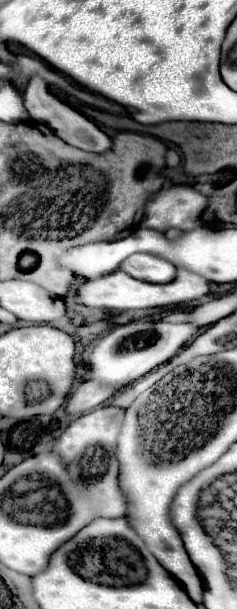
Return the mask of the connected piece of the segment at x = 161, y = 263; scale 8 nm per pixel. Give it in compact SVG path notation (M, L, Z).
M135 253L127 257L123 261L123 271L133 279L147 283L171 283L177 273L177 269L169 261L149 253Z

